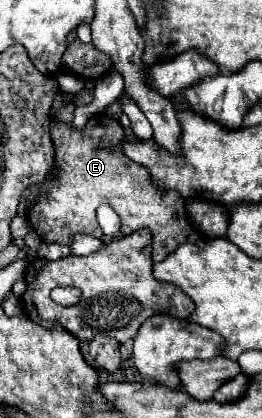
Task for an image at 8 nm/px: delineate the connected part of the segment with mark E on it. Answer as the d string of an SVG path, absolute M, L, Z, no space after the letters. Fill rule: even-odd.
M108 114L92 116L82 130L72 130L62 122L52 124L50 134L56 146L58 172L42 190L42 196L48 194L50 198L44 200L40 196L28 210L28 220L40 240L50 244L70 244L76 232L102 238L102 230L96 222L96 208L110 204L120 216L120 230L132 232L136 228L148 228L152 232L152 260L162 262L166 254L174 252L180 244L198 242L202 234L188 222L186 200L178 192L162 192L152 184L148 172L140 164L112 150L120 142L120 132L124 132L122 124Z

